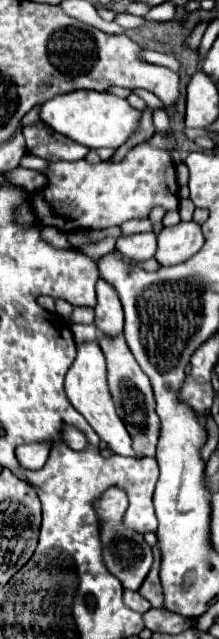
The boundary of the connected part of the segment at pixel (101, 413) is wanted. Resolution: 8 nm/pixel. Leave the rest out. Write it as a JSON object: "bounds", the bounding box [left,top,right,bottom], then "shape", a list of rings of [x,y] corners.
{"bounds":[65,341,141,459],"shape":[[[97,341],[77,345],[77,359],[75,359],[73,367],[69,369],[69,373],[65,377],[65,391],[67,391],[71,405],[87,419],[87,423],[93,427],[93,431],[101,437],[101,441],[107,443],[107,447],[115,455],[141,459],[141,455],[133,451],[131,437],[129,437],[125,425],[123,425],[123,421],[115,413],[115,405],[113,405],[113,399],[111,399],[111,393],[109,393],[109,387],[107,387],[105,355],[101,353],[101,347],[97,345]]]}

